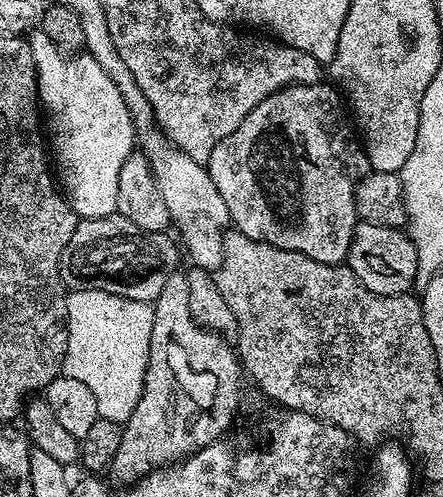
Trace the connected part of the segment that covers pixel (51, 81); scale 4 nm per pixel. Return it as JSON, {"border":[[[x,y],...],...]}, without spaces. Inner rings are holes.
{"border":[[[40,31],[30,32],[27,40],[35,59],[37,100],[43,110],[47,149],[55,162],[60,188],[78,218],[114,216],[117,213],[119,167],[123,167],[123,159],[127,159],[127,155],[135,149],[133,117],[127,111],[127,103],[123,103],[119,87],[111,83],[111,75],[107,75],[107,71],[103,71],[103,67],[95,63],[88,51],[78,51],[72,55],[62,53],[61,48]]]}

